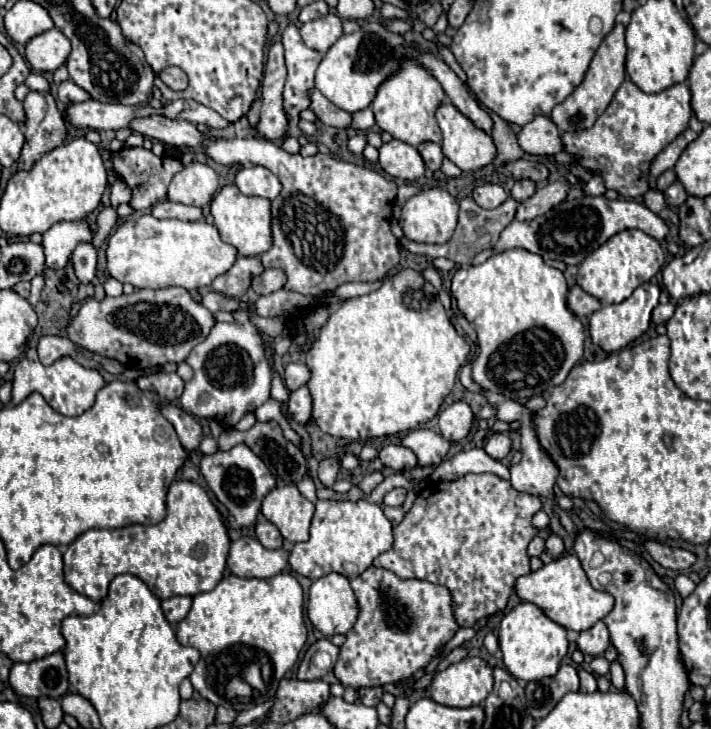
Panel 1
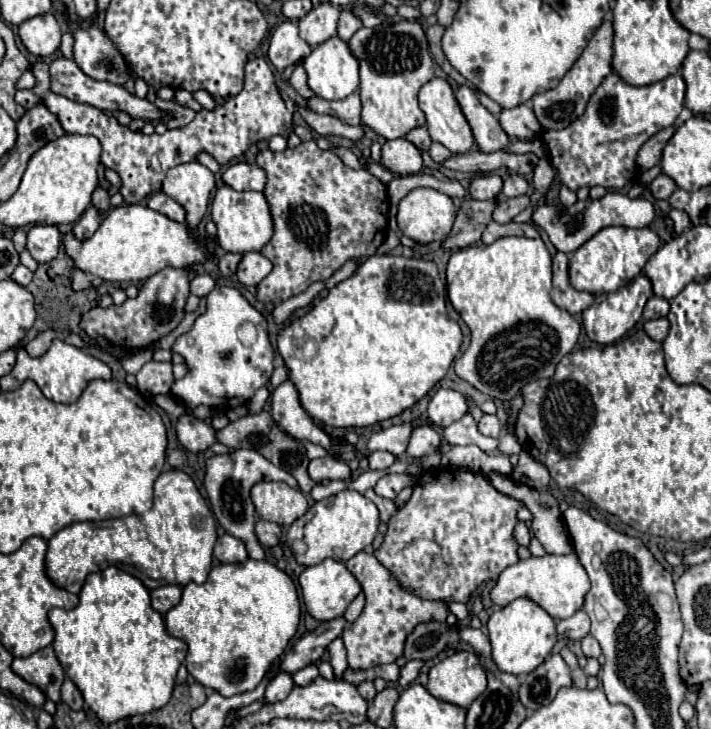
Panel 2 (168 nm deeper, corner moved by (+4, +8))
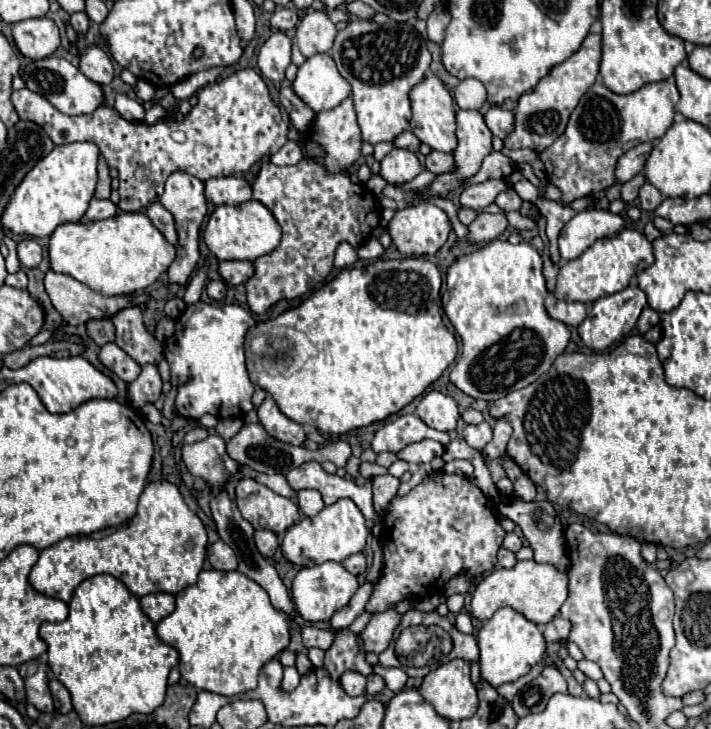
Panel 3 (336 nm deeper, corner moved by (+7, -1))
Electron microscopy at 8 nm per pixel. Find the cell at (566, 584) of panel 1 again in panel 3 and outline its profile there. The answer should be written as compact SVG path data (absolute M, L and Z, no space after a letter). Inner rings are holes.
M535 560L517 562L509 570L499 568L479 580L471 600L471 614L479 620L489 620L499 608L511 606L535 624L549 624L549 620L553 620L553 616L559 614L561 604L567 600L567 594L569 578L565 572L559 572L551 564L539 564Z

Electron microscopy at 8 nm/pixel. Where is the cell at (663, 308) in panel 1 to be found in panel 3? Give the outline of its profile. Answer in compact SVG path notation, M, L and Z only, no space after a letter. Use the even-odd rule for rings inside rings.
M645 308L645 310L641 312L639 320L637 320L637 330L639 330L641 334L645 334L647 330L659 323L660 316L658 312L655 312L655 310L651 310L651 308Z

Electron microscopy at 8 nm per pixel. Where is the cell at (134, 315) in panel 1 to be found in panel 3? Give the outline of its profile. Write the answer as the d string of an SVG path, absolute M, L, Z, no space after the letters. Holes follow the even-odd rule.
M173 172L167 182L165 182L165 192L159 198L159 202L173 214L175 224L177 224L177 234L179 234L179 248L177 248L177 258L167 270L167 284L179 284L185 286L189 282L191 272L195 270L199 262L199 232L203 218L207 214L207 198L205 198L205 184L187 174L187 172Z

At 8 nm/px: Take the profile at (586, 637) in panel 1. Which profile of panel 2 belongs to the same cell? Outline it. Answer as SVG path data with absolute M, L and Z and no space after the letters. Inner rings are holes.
M580 609L572 617L556 621L556 633L564 635L568 639L580 641L582 637L588 635L588 615L584 615L584 611Z

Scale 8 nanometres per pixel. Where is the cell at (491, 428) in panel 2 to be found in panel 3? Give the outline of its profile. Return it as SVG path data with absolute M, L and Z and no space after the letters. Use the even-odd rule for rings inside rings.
M481 422L481 424L477 424L477 426L465 426L463 438L467 440L469 446L481 450L481 448L485 448L485 446L491 442L493 430L491 430L491 426L489 426L487 422Z

